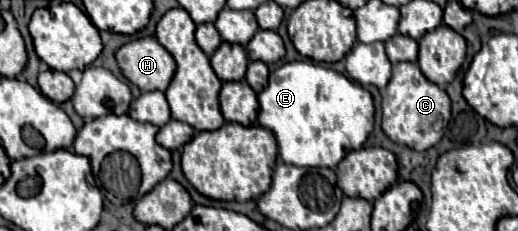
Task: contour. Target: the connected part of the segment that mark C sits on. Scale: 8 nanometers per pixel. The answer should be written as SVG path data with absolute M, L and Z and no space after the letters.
M417 63L393 65L393 77L383 93L383 123L381 123L385 135L391 141L407 145L417 151L425 151L445 135L449 117L451 117L451 101L447 91L425 79Z

